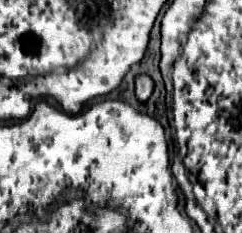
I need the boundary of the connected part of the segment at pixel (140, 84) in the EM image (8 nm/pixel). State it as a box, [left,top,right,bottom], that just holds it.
[135,76,153,102]

